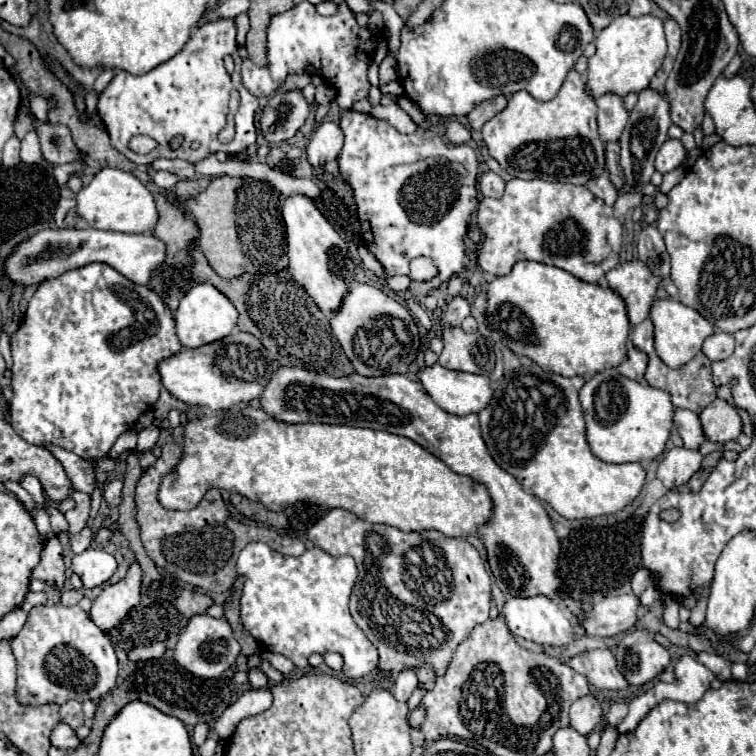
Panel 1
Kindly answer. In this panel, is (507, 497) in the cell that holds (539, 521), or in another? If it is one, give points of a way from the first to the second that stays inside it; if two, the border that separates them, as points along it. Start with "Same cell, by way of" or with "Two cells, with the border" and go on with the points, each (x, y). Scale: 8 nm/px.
Same cell, by way of (520, 511)

